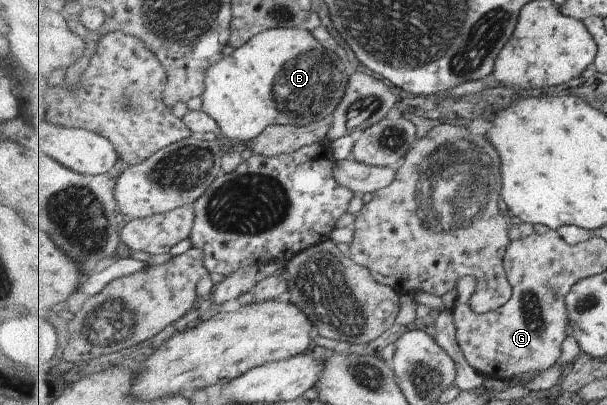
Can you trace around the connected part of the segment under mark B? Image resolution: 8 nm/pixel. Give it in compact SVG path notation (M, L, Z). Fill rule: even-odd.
M280 27L256 34L248 44L237 48L224 60L216 62L206 72L207 87L202 98L202 110L218 122L225 138L248 142L260 136L270 125L306 126L333 116L347 92L350 80L344 60L320 44L305 28Z

